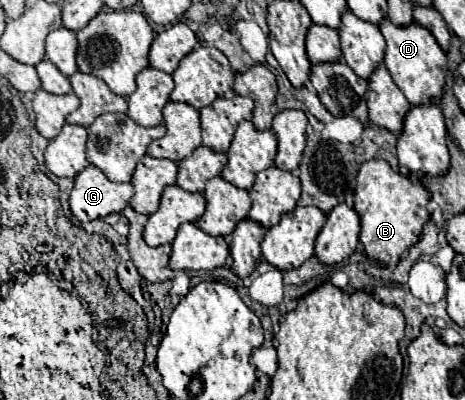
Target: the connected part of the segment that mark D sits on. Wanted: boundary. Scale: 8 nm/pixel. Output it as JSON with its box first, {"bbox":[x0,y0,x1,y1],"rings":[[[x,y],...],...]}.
{"bbox":[380,18,448,106],"rings":[[[388,18],[380,24],[380,32],[386,40],[384,64],[394,80],[394,84],[406,96],[406,100],[412,106],[438,104],[444,96],[448,66],[446,66],[446,54],[440,50],[436,38],[432,38],[432,34],[428,34],[428,30],[424,30],[422,26],[416,26],[416,22],[412,22],[410,26],[398,28]]]}

